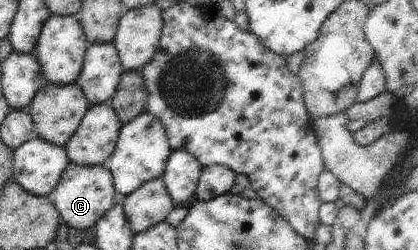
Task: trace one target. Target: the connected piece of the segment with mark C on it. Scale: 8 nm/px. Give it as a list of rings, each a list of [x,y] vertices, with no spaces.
[[[71,162],[63,172],[59,184],[48,197],[49,202],[53,202],[53,206],[59,211],[62,224],[78,231],[91,232],[97,222],[105,216],[105,212],[109,212],[120,198],[114,189],[113,175],[104,166],[77,166]]]

